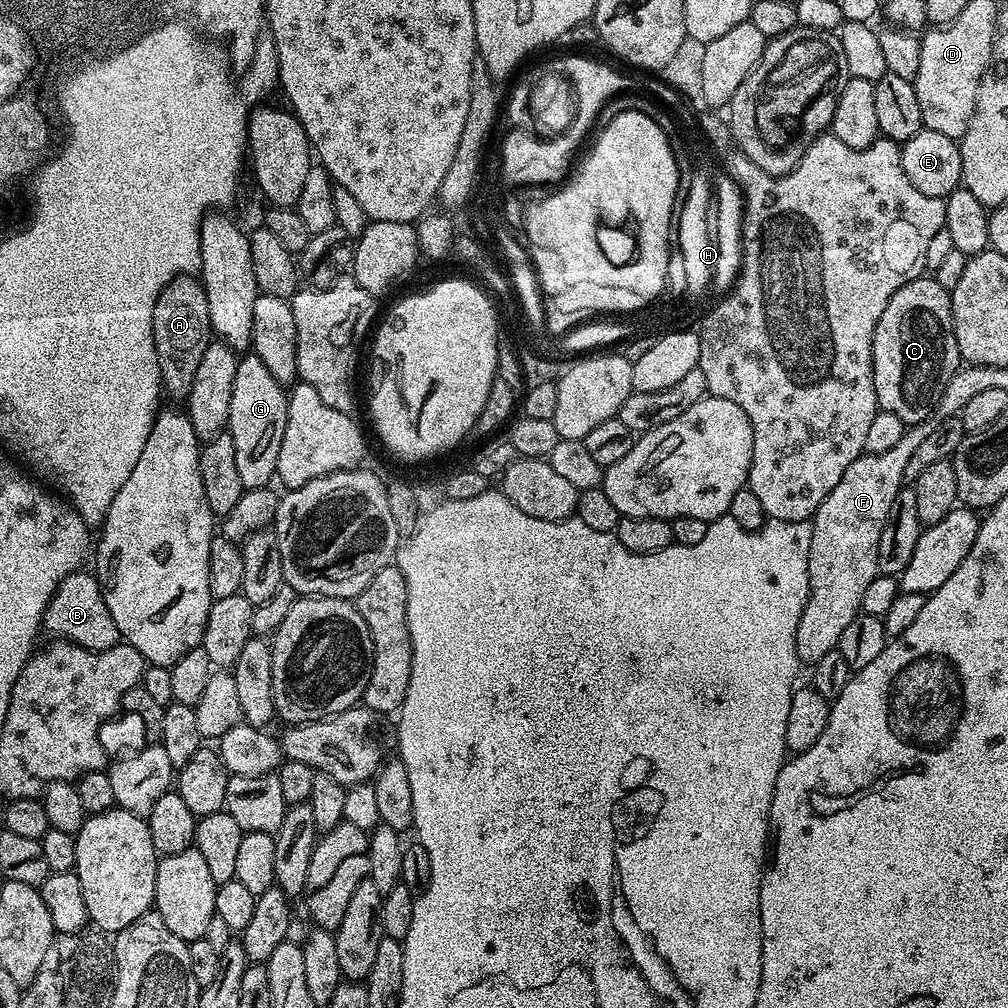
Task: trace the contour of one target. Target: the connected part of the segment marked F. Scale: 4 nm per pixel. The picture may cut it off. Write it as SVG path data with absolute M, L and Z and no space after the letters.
M928 422L909 427L902 434L898 446L893 449L882 454L869 452L850 462L846 474L838 478L838 486L834 486L834 490L826 494L822 506L818 506L810 521L810 594L796 631L796 653L801 665L815 666L825 654L837 651L846 626L850 626L850 622L854 622L854 618L861 615L862 593L870 586L870 582L874 582L874 578L880 575L878 542L882 542L882 530L886 526L886 518L890 518L890 506L894 506L894 498L898 498L905 483L906 464L910 462L910 458L914 458L914 452L918 450L918 446L922 446L922 442L926 442L932 430L933 425Z

